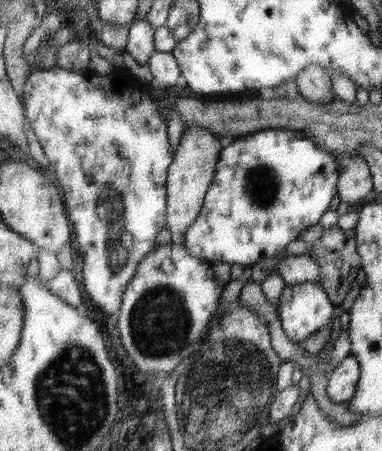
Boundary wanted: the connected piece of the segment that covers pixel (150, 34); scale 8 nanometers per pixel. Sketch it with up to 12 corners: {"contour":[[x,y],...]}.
{"contour":[[145,16],[130,24],[125,48],[139,64],[148,64],[156,29]]}

